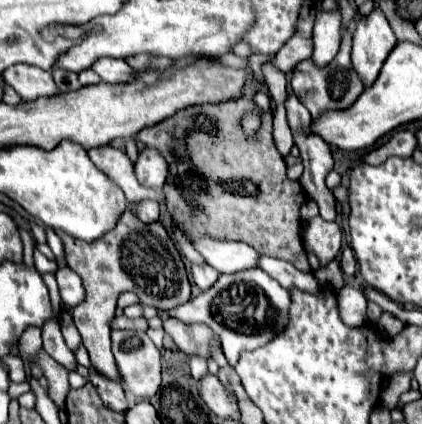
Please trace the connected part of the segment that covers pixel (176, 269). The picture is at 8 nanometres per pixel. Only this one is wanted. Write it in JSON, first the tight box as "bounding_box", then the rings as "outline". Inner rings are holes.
{"bounding_box":[56,210,190,382],"outline":[[[126,210],[116,228],[94,242],[76,240],[60,230],[56,230],[66,248],[68,266],[80,274],[86,288],[86,300],[80,308],[72,310],[74,326],[80,326],[82,344],[90,354],[92,368],[106,378],[120,382],[118,364],[112,354],[110,340],[110,322],[114,320],[116,300],[122,292],[138,294],[142,304],[154,308],[176,308],[190,300],[190,282],[186,276],[186,268],[182,256],[176,248],[176,242],[170,238],[162,222],[144,224],[130,210]]]}

